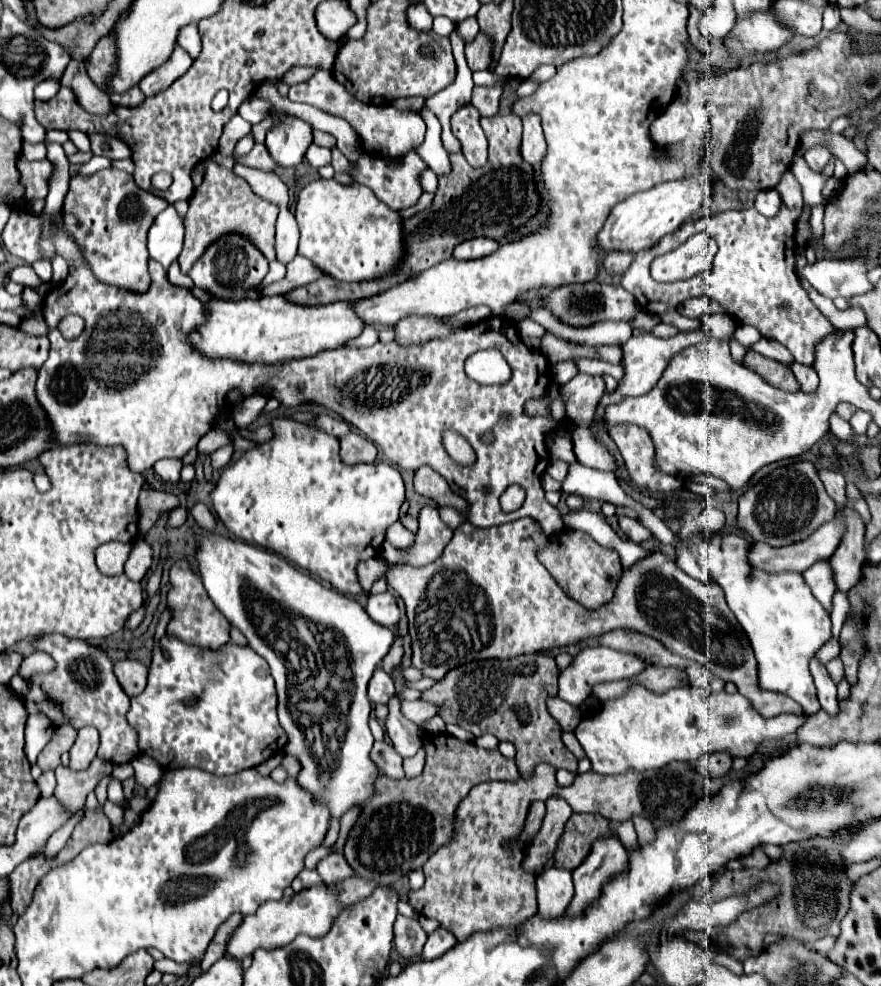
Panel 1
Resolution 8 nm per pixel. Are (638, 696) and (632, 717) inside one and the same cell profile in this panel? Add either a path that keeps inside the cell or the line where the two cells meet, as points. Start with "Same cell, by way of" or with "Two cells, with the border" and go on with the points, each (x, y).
Same cell, by way of (632, 707)

